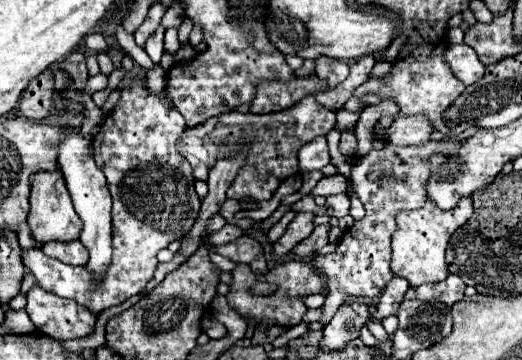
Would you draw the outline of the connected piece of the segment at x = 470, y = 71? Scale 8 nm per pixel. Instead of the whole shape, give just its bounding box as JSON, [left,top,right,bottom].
[445,44,485,86]

